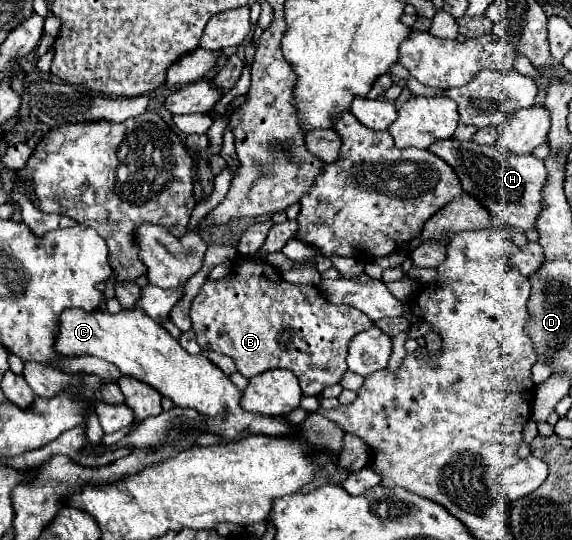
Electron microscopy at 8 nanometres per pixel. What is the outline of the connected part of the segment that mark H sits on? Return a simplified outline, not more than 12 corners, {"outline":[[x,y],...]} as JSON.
{"outline":[[454,138],[428,150],[464,192],[524,232],[548,180],[532,154]]}

